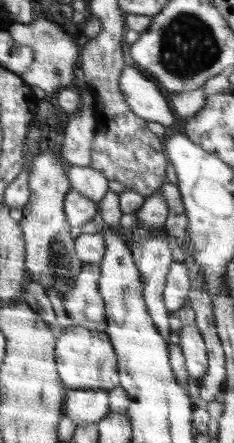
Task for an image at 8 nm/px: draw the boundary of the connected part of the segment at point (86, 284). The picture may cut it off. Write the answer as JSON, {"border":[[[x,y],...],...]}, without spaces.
{"border":[[[83,263],[83,270],[73,287],[65,291],[62,302],[72,326],[97,328],[101,332],[108,327],[104,297],[99,294],[99,276],[99,266],[95,266],[95,263]]]}

